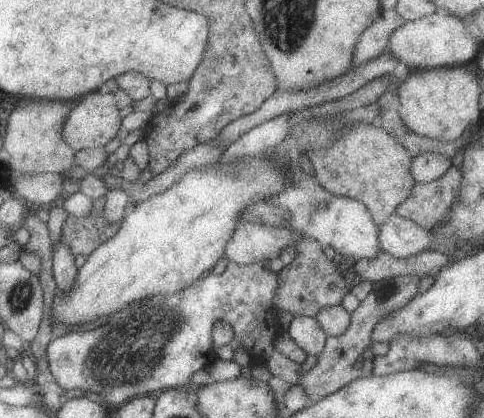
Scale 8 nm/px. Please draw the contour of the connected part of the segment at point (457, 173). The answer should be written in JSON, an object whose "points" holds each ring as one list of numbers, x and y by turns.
{"points":[[456,161,442,177,430,183,416,182,395,213,420,224,424,229,436,227,445,218,459,192,463,180,460,165,461,161]]}

